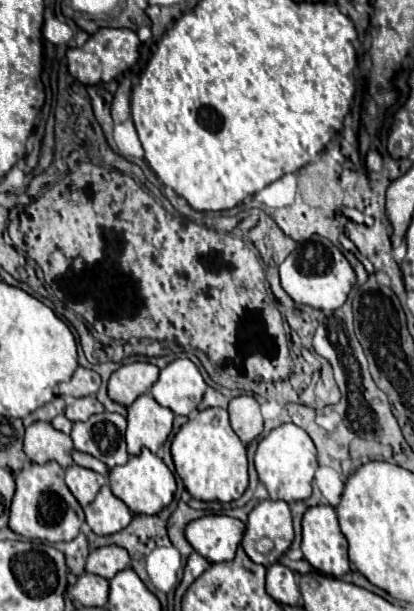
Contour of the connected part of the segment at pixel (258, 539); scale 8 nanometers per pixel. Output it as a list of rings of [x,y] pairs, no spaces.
[[[264,499],[248,513],[242,547],[252,561],[260,565],[276,563],[292,539],[292,515],[286,501]]]

